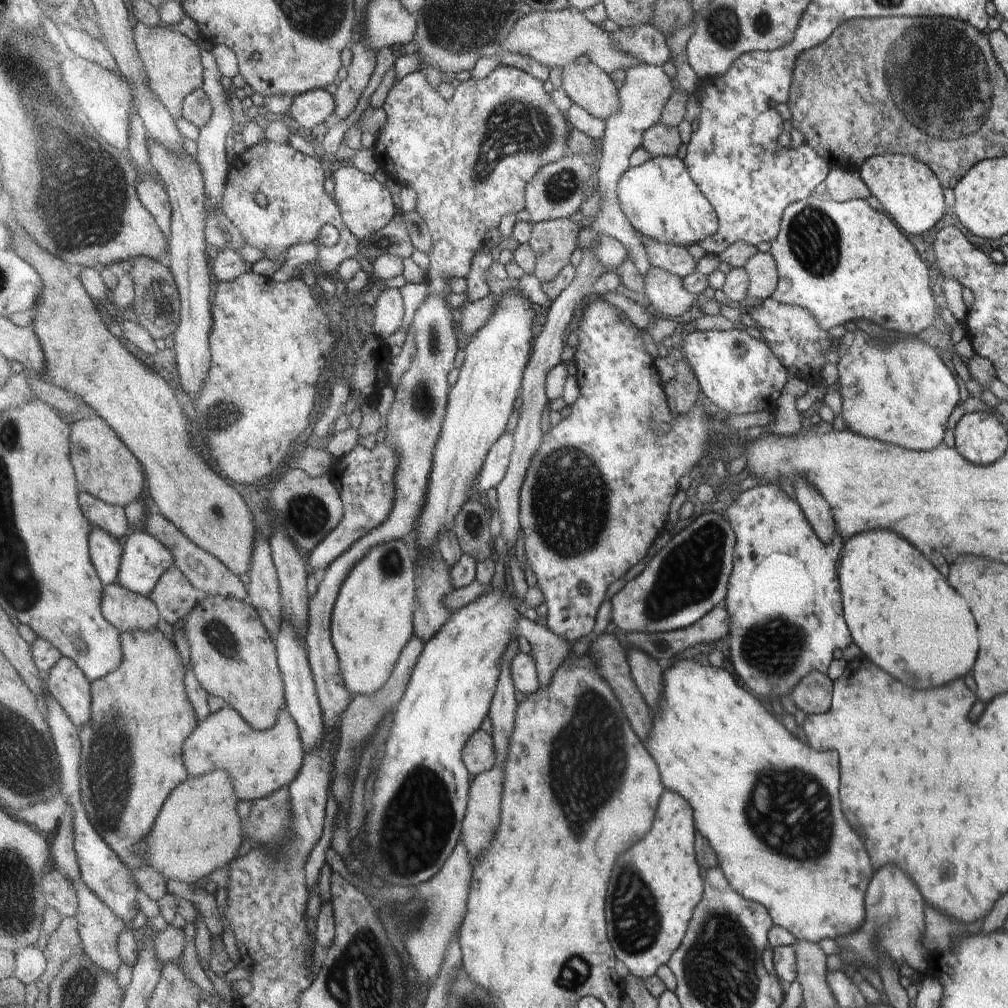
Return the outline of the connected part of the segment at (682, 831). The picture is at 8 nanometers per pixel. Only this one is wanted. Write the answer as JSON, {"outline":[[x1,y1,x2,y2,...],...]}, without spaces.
{"outline":[[666,790,656,813,656,820,652,832,649,832,645,839,642,839,638,844,635,844,629,851,626,851,623,856,619,858,621,864,617,864,617,872,613,872,613,880,609,886,609,896,607,896,607,920,609,920,609,940,613,940,613,951,616,953,617,959,622,961,630,973,638,978,647,980,653,976,658,975,659,968,662,965,668,965,669,960,672,959,673,954,681,947,683,938,688,932,689,924,692,923,692,917,696,911,697,902,701,899,701,876,699,876,699,868,697,868,696,856,696,818,692,805,679,793]]}

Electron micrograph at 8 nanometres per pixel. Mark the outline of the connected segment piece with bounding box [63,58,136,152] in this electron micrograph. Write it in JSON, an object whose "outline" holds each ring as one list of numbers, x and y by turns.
{"outline":[[85,58,63,62,63,72,65,72,67,92,74,103,92,121,92,125,104,140,118,150,127,152,130,144,131,116,136,108,133,94,131,94,131,84,121,75,110,72]]}

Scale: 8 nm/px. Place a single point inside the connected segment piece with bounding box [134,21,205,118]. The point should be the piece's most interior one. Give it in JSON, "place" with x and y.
{"place":[173,61]}

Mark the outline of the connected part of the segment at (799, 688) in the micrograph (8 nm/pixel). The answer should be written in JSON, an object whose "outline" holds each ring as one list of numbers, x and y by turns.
{"outline":[[810,671,790,691,789,698,795,707,807,715,825,713,829,709,832,681,826,674]]}

